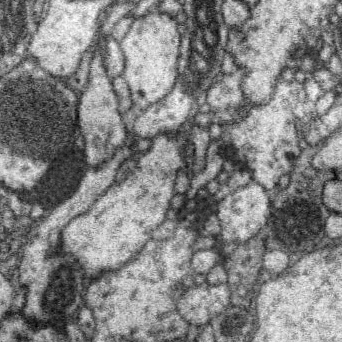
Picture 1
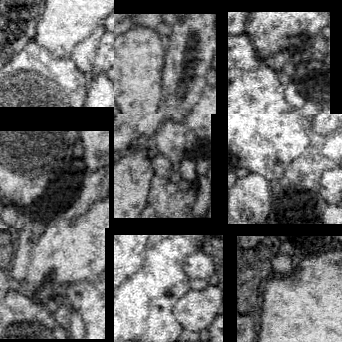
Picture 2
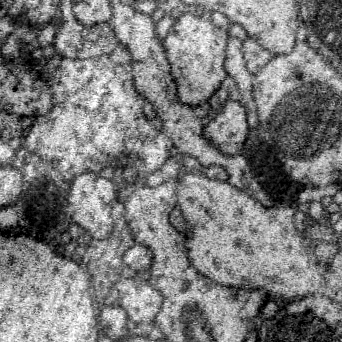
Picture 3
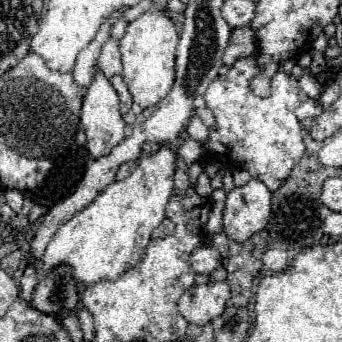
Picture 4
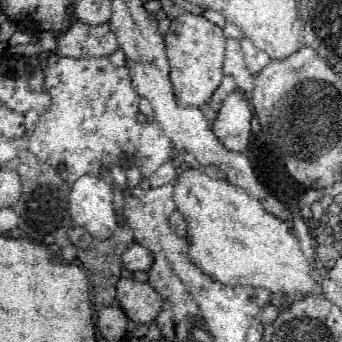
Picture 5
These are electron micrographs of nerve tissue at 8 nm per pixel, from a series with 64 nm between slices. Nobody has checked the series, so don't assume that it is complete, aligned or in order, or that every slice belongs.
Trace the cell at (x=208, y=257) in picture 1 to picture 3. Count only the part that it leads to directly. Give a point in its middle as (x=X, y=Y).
(x=138, y=258)

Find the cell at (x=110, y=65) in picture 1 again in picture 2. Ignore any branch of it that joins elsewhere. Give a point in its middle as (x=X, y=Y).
(x=108, y=57)

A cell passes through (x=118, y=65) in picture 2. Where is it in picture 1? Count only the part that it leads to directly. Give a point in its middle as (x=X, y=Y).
(x=151, y=49)

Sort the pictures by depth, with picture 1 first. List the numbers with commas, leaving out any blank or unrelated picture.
1, 4, 2, 5, 3

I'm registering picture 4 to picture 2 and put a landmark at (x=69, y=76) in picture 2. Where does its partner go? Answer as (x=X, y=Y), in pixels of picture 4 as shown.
(x=70, y=84)

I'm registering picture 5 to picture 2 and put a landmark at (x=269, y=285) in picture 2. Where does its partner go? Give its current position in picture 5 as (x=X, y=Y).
(x=80, y=277)

